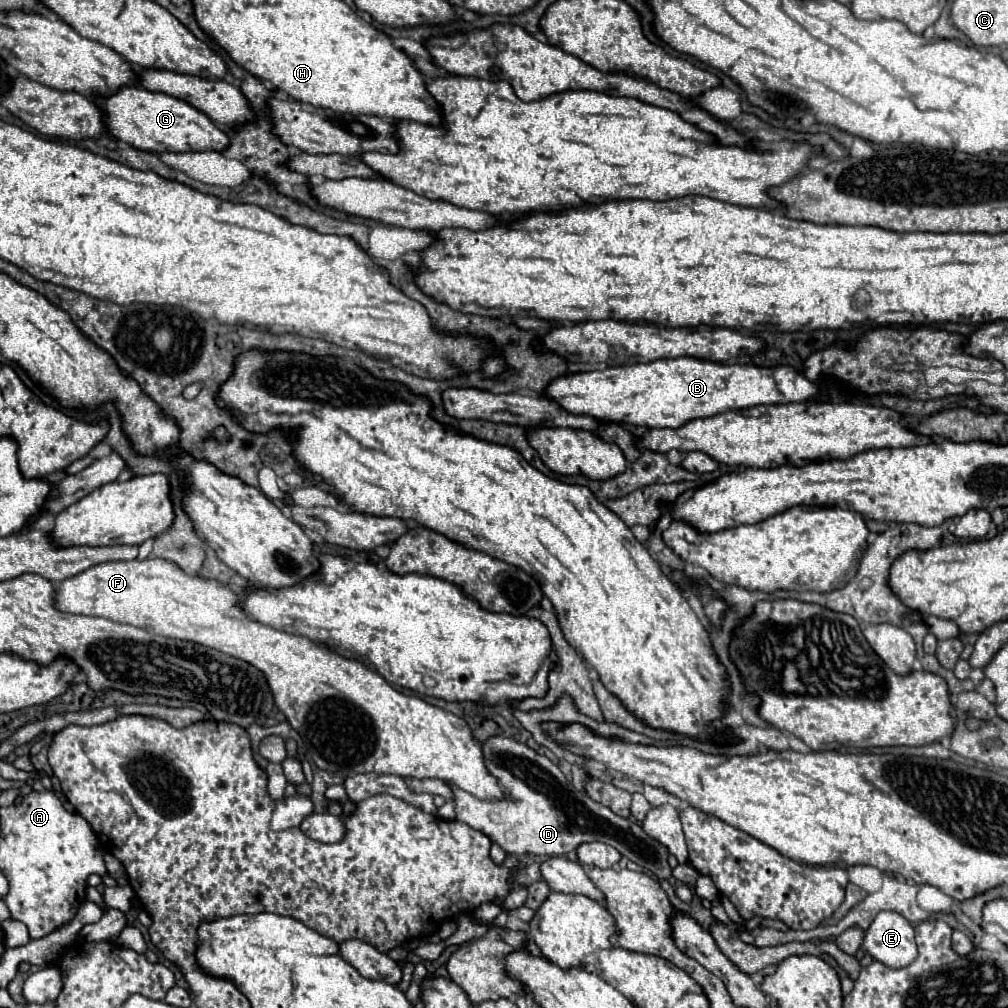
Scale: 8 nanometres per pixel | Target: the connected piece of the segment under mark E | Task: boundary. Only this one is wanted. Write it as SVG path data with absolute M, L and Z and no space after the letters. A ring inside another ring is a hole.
M881 912L865 932L863 950L889 968L901 968L917 958L913 924L897 912Z

